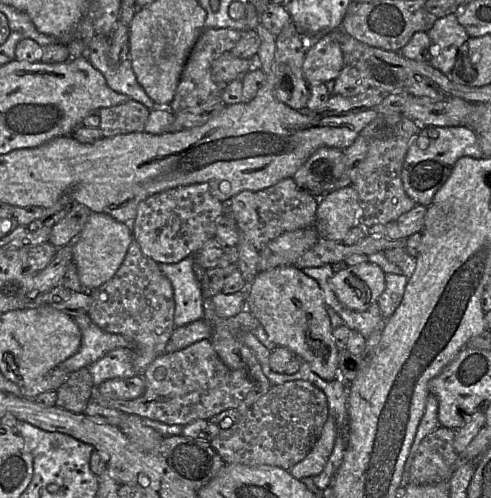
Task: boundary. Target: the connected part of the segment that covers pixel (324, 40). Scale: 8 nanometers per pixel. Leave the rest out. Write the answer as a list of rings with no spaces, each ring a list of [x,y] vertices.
[[[327,32],[307,43],[302,69],[308,85],[335,81],[344,66],[343,53],[334,34]]]

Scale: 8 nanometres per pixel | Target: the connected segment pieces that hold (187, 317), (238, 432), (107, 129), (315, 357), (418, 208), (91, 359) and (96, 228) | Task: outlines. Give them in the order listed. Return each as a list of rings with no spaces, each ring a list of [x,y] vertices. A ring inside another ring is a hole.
[[[187,257],[174,264],[158,264],[170,281],[174,296],[175,327],[181,327],[203,318],[203,298],[200,283],[193,272],[193,258]]]
[[[304,380],[271,386],[231,427],[210,441],[225,463],[270,465],[289,470],[303,460],[318,440],[328,417],[325,393]]]
[[[128,101],[108,108],[99,109],[99,130],[103,137],[110,138],[117,135],[144,132],[150,110],[140,102]]]
[[[282,266],[259,272],[246,288],[246,308],[264,328],[270,341],[300,356],[321,378],[328,381],[340,378],[339,350],[332,337],[323,292],[316,280],[295,266]]]
[[[417,204],[393,222],[365,228],[366,234],[386,239],[406,240],[410,235],[423,230],[426,212],[427,207]]]
[[[87,314],[72,318],[81,331],[81,345],[74,355],[57,366],[69,373],[88,367],[112,350],[134,347],[134,343],[124,336],[102,330]]]
[[[91,213],[73,247],[72,262],[81,285],[92,291],[109,281],[121,266],[132,240],[133,234],[128,225],[104,213]]]

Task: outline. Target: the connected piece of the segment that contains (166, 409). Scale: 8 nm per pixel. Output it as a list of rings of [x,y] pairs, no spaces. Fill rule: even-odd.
[[[207,339],[197,341],[184,349],[159,355],[147,367],[142,377],[145,382],[145,392],[138,398],[132,400],[110,398],[100,394],[97,388],[93,386],[91,400],[101,406],[135,414],[141,418],[160,421],[168,425],[184,426],[197,419],[208,420],[227,409],[237,409],[254,386],[254,380],[245,370],[232,370],[223,363]]]

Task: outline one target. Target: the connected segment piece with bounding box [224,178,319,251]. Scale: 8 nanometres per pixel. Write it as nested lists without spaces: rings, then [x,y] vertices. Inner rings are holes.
[[[293,178],[283,179],[263,190],[242,191],[224,203],[229,205],[239,231],[257,251],[285,232],[314,227],[319,205],[318,199],[300,190]]]

